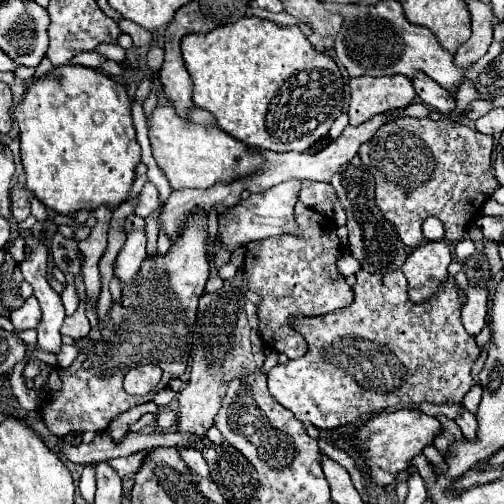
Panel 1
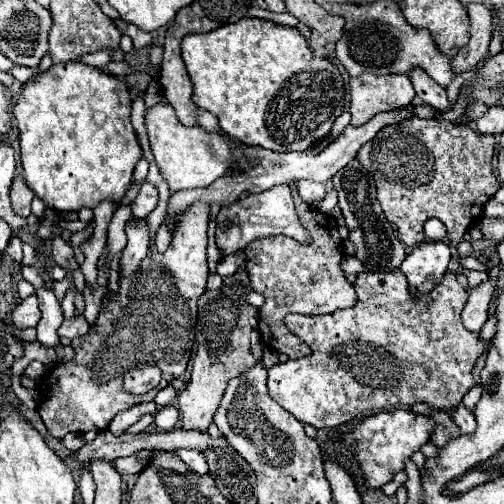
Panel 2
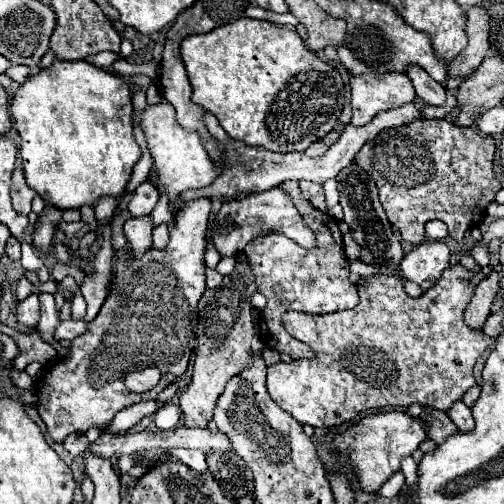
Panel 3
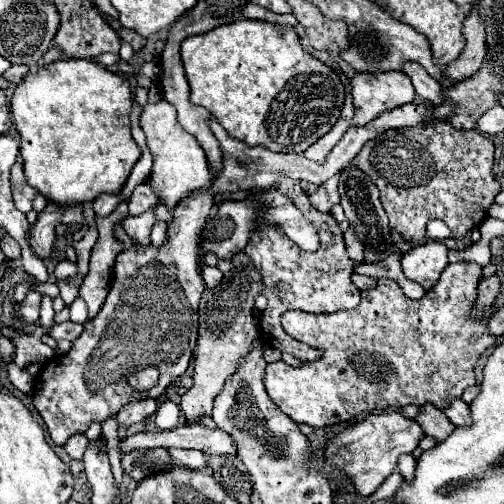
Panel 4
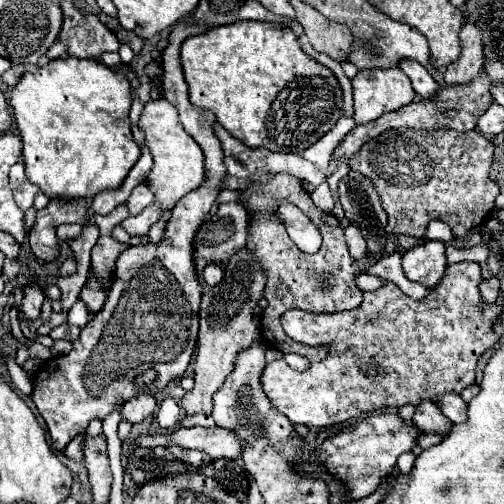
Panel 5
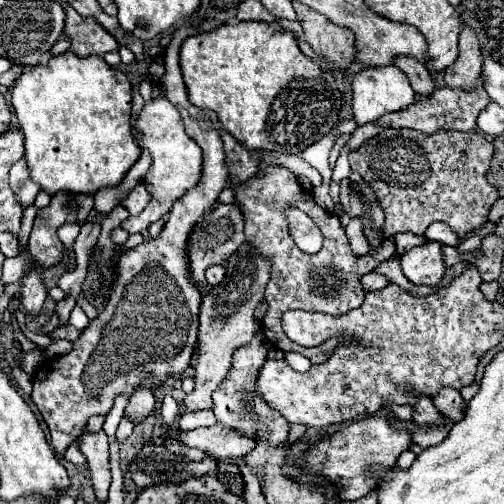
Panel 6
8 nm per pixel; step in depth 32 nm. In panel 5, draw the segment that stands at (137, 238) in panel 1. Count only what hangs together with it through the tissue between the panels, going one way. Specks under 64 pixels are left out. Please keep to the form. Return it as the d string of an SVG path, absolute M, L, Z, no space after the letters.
M166 98L146 102L138 126L144 132L144 144L148 146L154 158L154 166L146 176L146 184L154 194L154 202L148 208L144 208L144 212L140 212L138 216L130 216L120 224L130 236L146 236L150 226L156 222L156 216L160 216L164 210L172 210L172 206L184 194L198 188L206 178L202 148L192 140L192 136L184 132L178 118L178 110Z

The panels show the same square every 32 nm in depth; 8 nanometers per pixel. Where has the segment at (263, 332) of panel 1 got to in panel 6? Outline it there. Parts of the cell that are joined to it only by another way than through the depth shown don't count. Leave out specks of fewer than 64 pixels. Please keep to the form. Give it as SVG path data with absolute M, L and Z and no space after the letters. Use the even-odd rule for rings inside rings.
M280 166L264 168L264 176L256 176L256 180L248 180L248 184L240 184L240 188L234 188L234 194L236 194L234 204L244 212L246 240L254 244L262 256L272 260L272 278L266 286L268 312L262 320L262 330L266 334L266 340L274 348L280 348L284 352L298 352L306 356L312 364L326 362L332 356L332 352L340 346L340 340L330 338L326 344L322 344L322 348L302 348L298 344L292 344L292 340L288 340L288 336L280 326L282 314L288 310L308 310L308 312L340 316L350 312L352 308L358 308L366 296L360 278L372 272L376 266L380 266L394 254L396 248L394 240L388 238L384 240L384 244L380 244L380 250L370 250L364 256L354 256L344 226L340 224L340 218L334 212L320 208L314 202L312 194L298 184L296 176L288 168L280 168ZM284 208L304 210L318 224L318 228L324 234L324 246L320 252L306 254L294 244L288 230L288 220L284 216Z

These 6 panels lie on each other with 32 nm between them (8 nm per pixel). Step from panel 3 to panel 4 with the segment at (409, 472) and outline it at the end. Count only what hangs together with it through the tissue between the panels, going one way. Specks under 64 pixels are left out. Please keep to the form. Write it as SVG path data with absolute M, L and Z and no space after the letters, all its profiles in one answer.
M404 454L404 456L398 460L398 470L400 470L400 474L402 474L406 480L412 480L414 468L416 468L416 458L414 458L412 454Z

